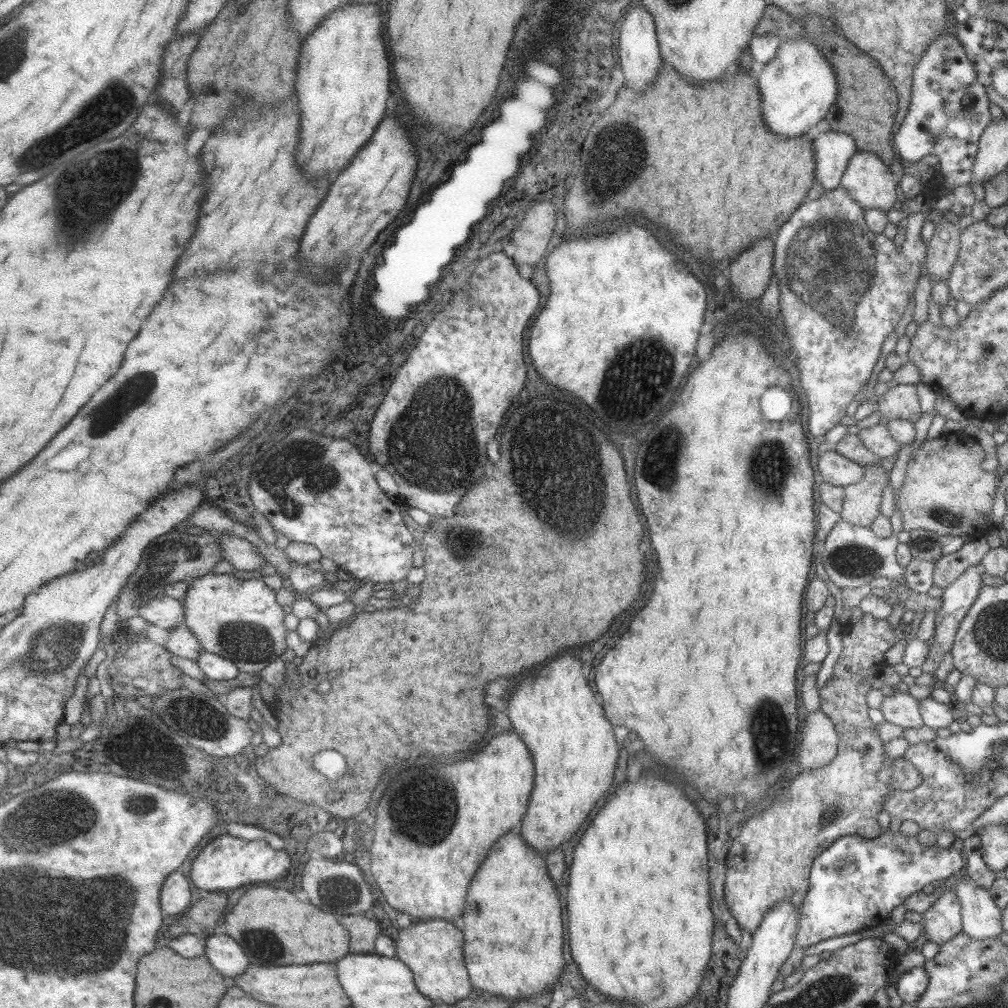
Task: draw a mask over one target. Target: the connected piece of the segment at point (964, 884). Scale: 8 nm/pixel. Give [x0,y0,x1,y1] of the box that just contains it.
[953,875,1002,942]

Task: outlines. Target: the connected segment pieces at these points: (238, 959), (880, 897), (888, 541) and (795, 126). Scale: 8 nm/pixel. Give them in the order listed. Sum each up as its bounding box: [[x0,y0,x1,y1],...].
[[207,933,249,979],[795,829,964,948],[819,519,904,588],[756,37,837,138]]

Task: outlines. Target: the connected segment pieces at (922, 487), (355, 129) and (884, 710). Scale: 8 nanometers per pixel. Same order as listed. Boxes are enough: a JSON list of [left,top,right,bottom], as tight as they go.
[[895,432,999,541],[296,4,391,179],[879,687,923,728]]

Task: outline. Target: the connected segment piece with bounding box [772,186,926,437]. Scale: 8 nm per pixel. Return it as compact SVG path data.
M843 187L825 190L815 200L801 201L773 242L772 278L777 278L779 288L779 316L787 330L790 358L799 372L799 388L807 402L807 432L813 437L824 436L840 423L845 407L871 376L883 338L894 332L926 262L926 245L919 238L925 214L915 212L906 217L904 241L896 251L891 239L865 225L863 213Z

